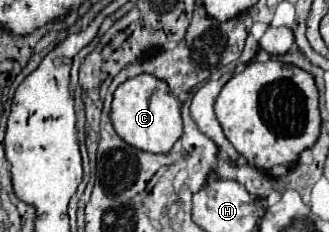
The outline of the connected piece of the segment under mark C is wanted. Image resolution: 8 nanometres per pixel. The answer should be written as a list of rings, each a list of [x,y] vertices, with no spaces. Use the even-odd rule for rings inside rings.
[[[139,74],[135,78],[125,80],[113,94],[111,102],[111,122],[115,132],[131,146],[153,152],[153,154],[167,154],[171,146],[183,134],[181,122],[181,102],[169,92],[169,86],[151,74]]]

